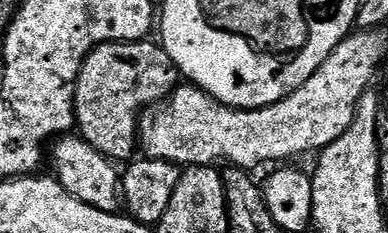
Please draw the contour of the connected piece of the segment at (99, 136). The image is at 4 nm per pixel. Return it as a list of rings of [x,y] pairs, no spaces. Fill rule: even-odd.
[[[110,43],[86,53],[80,62],[77,82],[73,85],[76,132],[97,154],[108,159],[128,155],[131,135],[134,136],[142,112],[162,96],[161,88],[169,81],[164,67],[153,58],[152,51],[137,44]],[[85,93],[97,94],[93,101],[85,101]]]

